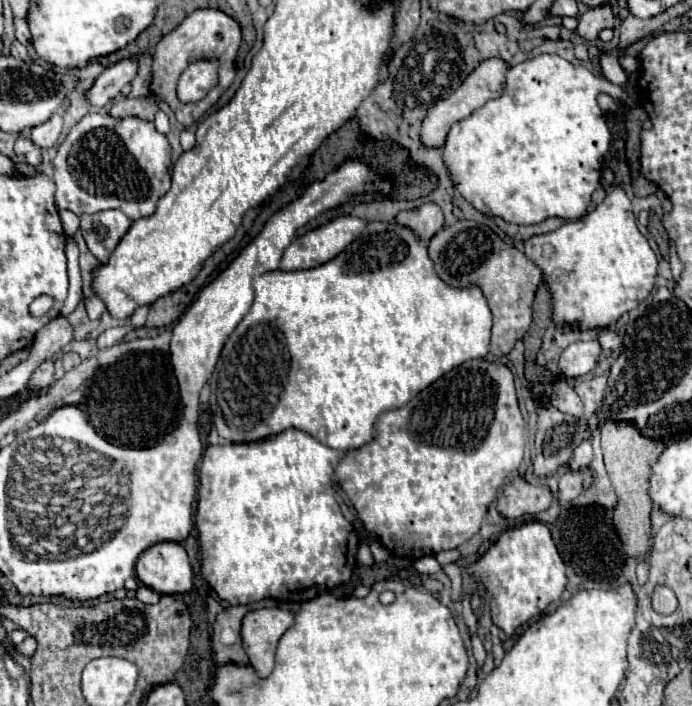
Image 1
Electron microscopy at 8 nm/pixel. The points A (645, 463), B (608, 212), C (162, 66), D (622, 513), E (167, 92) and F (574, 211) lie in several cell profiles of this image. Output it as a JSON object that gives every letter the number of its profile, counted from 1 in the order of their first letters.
{"A":1,"B":2,"C":3,"D":1,"E":3,"F":4}

